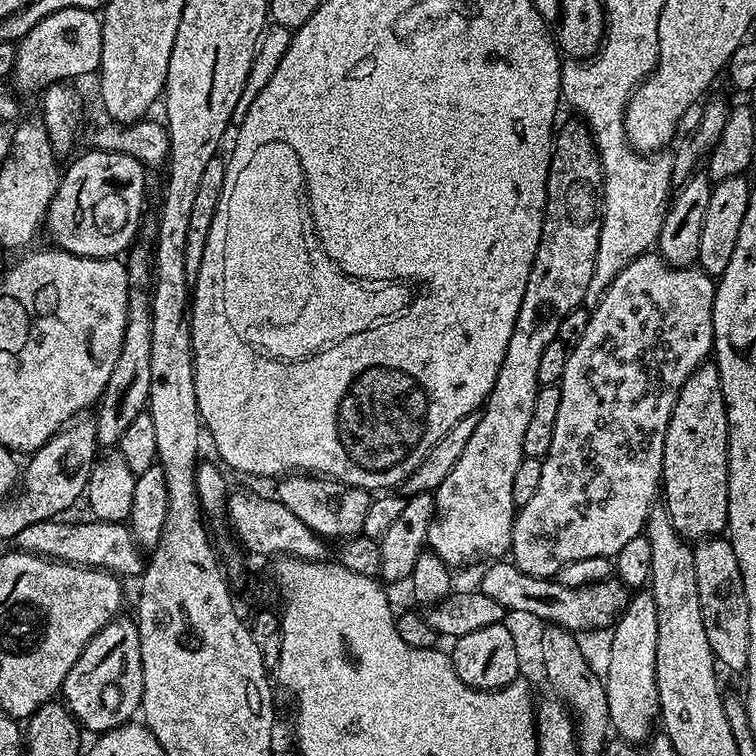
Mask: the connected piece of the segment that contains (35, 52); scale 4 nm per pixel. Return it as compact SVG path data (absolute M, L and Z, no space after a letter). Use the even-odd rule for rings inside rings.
M66 9L50 14L34 26L16 47L14 79L24 92L43 93L51 84L75 81L75 76L95 73L102 58L100 16L90 9Z

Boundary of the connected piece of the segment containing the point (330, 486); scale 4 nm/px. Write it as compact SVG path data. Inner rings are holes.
M300 474L295 478L284 478L274 491L275 499L286 506L297 518L302 518L312 532L329 541L343 542L362 533L362 522L366 522L366 514L370 510L373 497L365 488L350 488L336 480L321 478L311 474Z

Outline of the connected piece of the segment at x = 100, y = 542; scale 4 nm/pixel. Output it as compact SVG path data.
M88 518L85 524L60 524L59 519L34 522L18 534L14 544L21 552L31 552L33 556L42 556L49 560L59 560L65 564L77 564L79 568L99 568L110 572L117 578L144 574L145 553L132 536L131 527L124 522L106 522Z

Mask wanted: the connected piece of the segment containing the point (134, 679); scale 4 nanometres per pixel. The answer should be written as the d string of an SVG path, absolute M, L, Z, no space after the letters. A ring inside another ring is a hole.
M135 619L111 620L86 644L86 650L66 674L62 700L85 733L109 732L129 723L141 711L142 650Z

